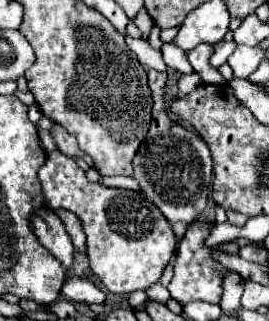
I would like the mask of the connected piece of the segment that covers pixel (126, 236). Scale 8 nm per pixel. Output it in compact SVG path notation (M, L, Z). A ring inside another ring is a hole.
M58 151L48 153L44 167L40 167L38 171L38 179L44 191L44 205L50 211L66 209L72 211L82 221L82 229L86 233L86 255L90 259L90 269L110 293L128 295L136 289L148 289L162 277L164 267L168 265L168 261L176 251L176 235L170 229L166 217L142 193L128 189L110 189L100 183L90 183L86 179L86 173L76 165L76 161Z

